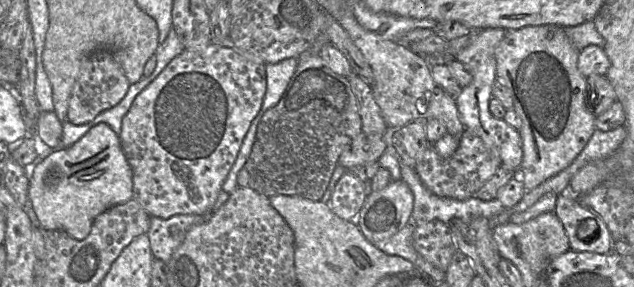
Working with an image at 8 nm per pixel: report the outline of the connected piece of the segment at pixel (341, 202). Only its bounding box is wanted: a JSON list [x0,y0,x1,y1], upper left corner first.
[329,171,369,221]

